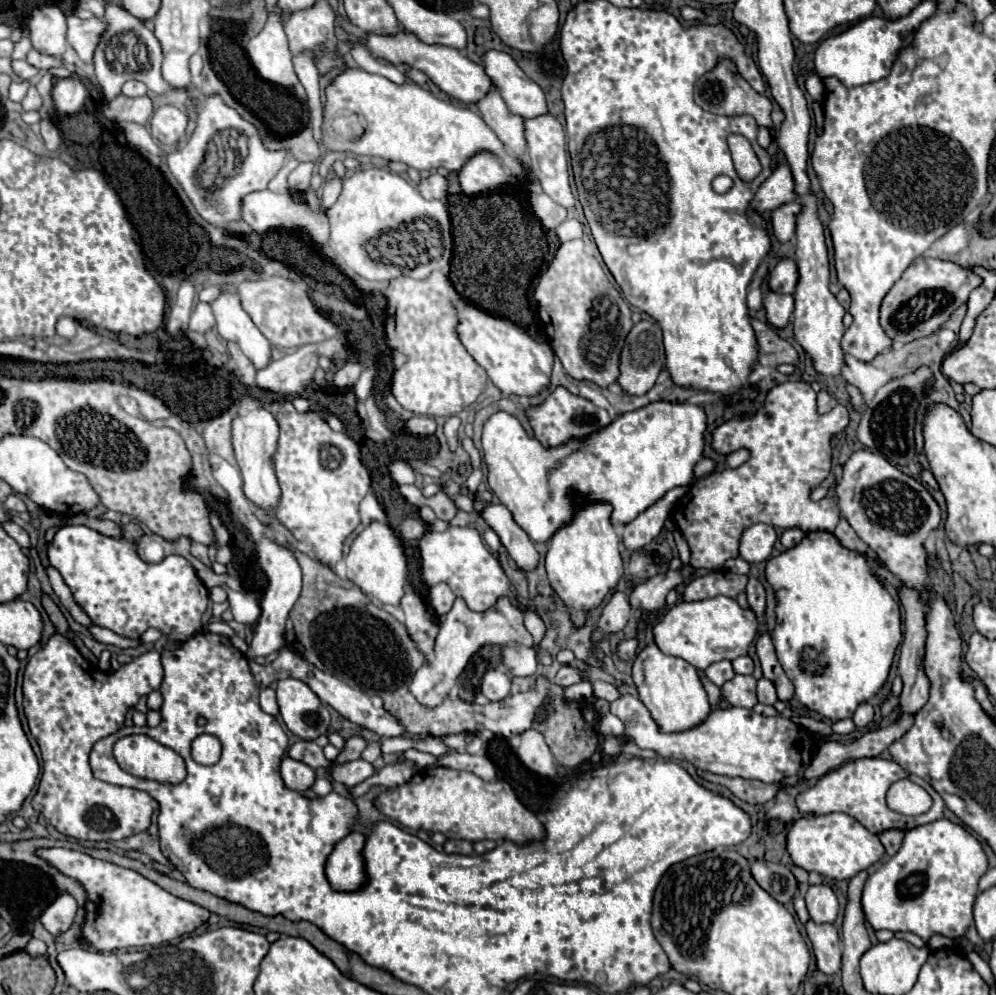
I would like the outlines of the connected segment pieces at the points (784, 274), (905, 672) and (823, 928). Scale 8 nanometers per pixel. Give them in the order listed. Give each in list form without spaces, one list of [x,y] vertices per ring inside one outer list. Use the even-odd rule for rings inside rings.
[[[782,259],[768,275],[768,287],[774,293],[794,293],[800,273],[794,259]]]
[[[904,589],[900,593],[900,599],[902,599],[902,605],[904,605],[904,611],[906,611],[906,619],[904,619],[904,641],[902,641],[900,663],[898,663],[898,671],[900,671],[902,683],[904,683],[900,699],[898,699],[898,711],[902,715],[914,715],[928,701],[928,689],[930,689],[930,683],[928,683],[928,679],[924,675],[924,667],[922,667],[924,637],[926,637],[926,633],[924,633],[924,605],[912,589]]]
[[[808,919],[806,933],[812,941],[816,965],[822,973],[838,973],[840,971],[840,955],[842,955],[842,943],[838,937],[838,931],[832,923],[814,923]]]

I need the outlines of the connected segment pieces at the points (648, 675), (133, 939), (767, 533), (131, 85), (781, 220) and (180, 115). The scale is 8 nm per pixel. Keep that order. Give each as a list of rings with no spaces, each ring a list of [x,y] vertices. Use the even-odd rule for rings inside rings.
[[[648,645],[636,659],[632,667],[632,679],[638,689],[640,701],[650,711],[652,719],[658,723],[662,733],[678,733],[698,727],[710,715],[710,703],[698,671],[680,657],[664,655],[656,645]]]
[[[50,847],[50,849],[36,849],[36,855],[40,859],[44,859],[48,865],[52,865],[54,869],[58,869],[60,873],[68,875],[68,877],[76,877],[82,883],[88,899],[86,899],[86,921],[82,925],[82,935],[80,941],[82,945],[96,949],[96,951],[118,951],[118,949],[128,949],[128,947],[142,947],[142,945],[160,945],[172,939],[178,939],[182,935],[190,935],[192,931],[196,931],[200,925],[204,925],[210,917],[210,911],[184,901],[180,897],[174,897],[172,893],[164,891],[162,887],[158,887],[156,883],[152,883],[150,879],[144,879],[140,873],[112,865],[108,861],[98,861],[88,857],[86,853],[80,851],[68,851],[62,847]]]
[[[756,523],[748,529],[744,529],[744,533],[740,537],[740,557],[746,559],[748,563],[766,561],[772,553],[774,541],[776,541],[774,527]]]
[[[126,81],[124,87],[122,87],[122,93],[126,97],[140,97],[140,95],[146,95],[146,85],[140,83],[140,81]]]
[[[792,201],[786,203],[782,207],[778,207],[772,213],[772,231],[778,237],[778,241],[790,241],[794,237],[796,231],[796,217],[802,211],[802,203],[800,201]]]
[[[162,105],[152,115],[150,131],[160,143],[174,145],[184,135],[186,125],[188,125],[188,117],[182,109],[174,107],[174,105]]]

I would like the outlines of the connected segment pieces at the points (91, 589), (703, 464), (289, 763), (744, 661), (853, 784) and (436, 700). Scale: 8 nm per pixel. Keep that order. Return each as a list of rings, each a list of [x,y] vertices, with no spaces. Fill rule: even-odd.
[[[138,523],[124,525],[122,537],[108,537],[92,531],[86,525],[64,525],[48,543],[50,565],[60,571],[62,579],[74,595],[74,601],[96,625],[102,625],[128,639],[138,639],[146,629],[154,627],[172,641],[186,641],[202,627],[200,619],[208,605],[208,589],[198,579],[192,563],[180,555],[168,555],[160,563],[146,563],[144,559],[140,559],[136,551],[136,539],[140,539],[142,535],[144,531]]]
[[[709,458],[701,459],[694,467],[694,474],[697,479],[709,475],[715,469],[716,462]]]
[[[284,759],[284,783],[294,791],[304,791],[314,783],[314,771],[296,759]]]
[[[748,655],[734,659],[734,661],[732,661],[732,667],[734,667],[734,671],[740,673],[740,675],[750,675],[750,673],[754,671],[754,663],[752,663],[752,659],[750,659]]]
[[[872,757],[872,759],[856,759],[852,763],[846,763],[838,769],[832,769],[830,773],[826,773],[814,787],[810,787],[808,791],[800,793],[796,803],[798,803],[798,809],[802,813],[814,813],[814,815],[824,815],[824,813],[834,813],[834,811],[840,811],[840,813],[846,813],[850,817],[854,817],[858,823],[862,823],[870,833],[880,833],[880,831],[886,831],[886,829],[912,829],[912,827],[918,827],[918,825],[924,825],[924,823],[932,823],[936,819],[942,817],[942,811],[944,811],[944,801],[942,797],[918,775],[908,775],[914,783],[918,783],[920,787],[924,787],[930,797],[934,799],[934,805],[930,807],[928,813],[924,815],[918,815],[918,817],[908,817],[908,815],[898,815],[894,811],[888,809],[886,805],[886,791],[888,787],[902,779],[904,777],[904,771],[898,763],[890,761],[890,759],[880,759],[880,757]]]
[[[500,597],[496,601],[494,607],[490,607],[488,611],[472,611],[464,599],[456,599],[454,607],[450,609],[450,613],[444,617],[444,621],[440,623],[440,633],[436,637],[436,659],[426,663],[424,667],[418,669],[418,673],[414,675],[412,683],[410,683],[410,691],[412,695],[418,699],[418,703],[426,705],[426,707],[436,707],[442,703],[442,699],[450,693],[454,681],[458,679],[458,675],[464,671],[464,667],[468,665],[470,657],[486,643],[490,645],[508,645],[508,643],[532,643],[532,635],[526,631],[524,627],[524,615],[526,609],[520,609],[514,605],[512,599],[508,597]]]

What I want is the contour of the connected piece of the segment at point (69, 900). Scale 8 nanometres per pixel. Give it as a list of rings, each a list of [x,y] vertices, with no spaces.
[[[60,893],[42,913],[40,913],[40,923],[44,925],[46,931],[50,931],[54,937],[58,933],[64,933],[70,929],[74,915],[78,911],[78,903],[70,893]]]

